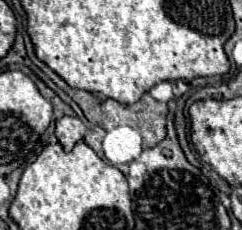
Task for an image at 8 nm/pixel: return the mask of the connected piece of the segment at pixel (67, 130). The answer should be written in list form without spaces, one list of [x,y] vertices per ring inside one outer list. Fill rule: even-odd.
[[[62,117],[56,121],[56,137],[60,145],[70,151],[86,133],[86,125],[78,117]]]

